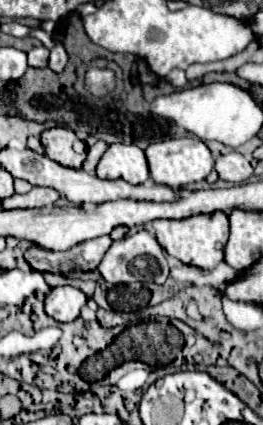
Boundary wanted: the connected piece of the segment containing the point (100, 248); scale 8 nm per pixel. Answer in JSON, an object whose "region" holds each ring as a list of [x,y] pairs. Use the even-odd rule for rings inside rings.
{"region":[[[100,236],[84,240],[78,246],[66,251],[45,250],[35,245],[26,250],[24,256],[30,262],[30,266],[40,272],[54,272],[54,274],[66,274],[70,270],[90,272],[98,266],[110,244],[112,244],[110,236]]]}

